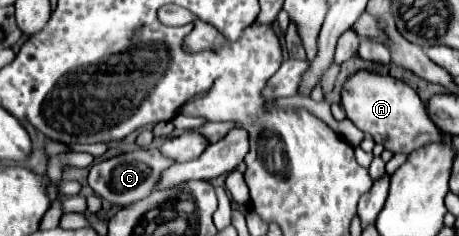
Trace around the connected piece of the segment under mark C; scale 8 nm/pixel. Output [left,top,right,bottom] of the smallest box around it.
[87,148,175,206]

